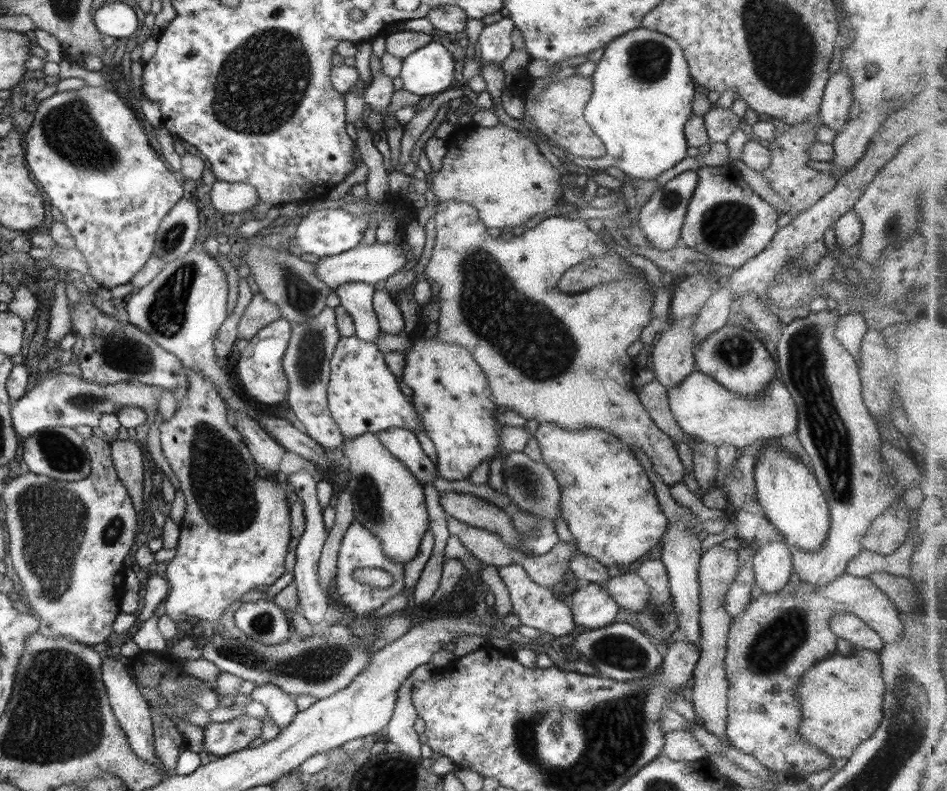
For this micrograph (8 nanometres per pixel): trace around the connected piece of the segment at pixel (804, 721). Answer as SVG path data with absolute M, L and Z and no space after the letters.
M857 648L849 656L830 655L805 670L795 688L795 701L801 711L797 733L825 756L848 759L857 745L873 734L882 719L883 692L885 685L878 653Z

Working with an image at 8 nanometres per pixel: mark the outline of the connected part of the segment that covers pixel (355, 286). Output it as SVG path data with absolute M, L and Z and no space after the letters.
M359 282L344 283L333 291L340 300L341 308L351 316L354 335L363 342L375 342L379 336L379 325L371 307L373 286Z

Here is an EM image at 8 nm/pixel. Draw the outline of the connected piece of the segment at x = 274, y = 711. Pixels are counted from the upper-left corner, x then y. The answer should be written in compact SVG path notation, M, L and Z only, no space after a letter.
M273 684L254 686L249 696L253 701L263 704L267 717L280 727L289 724L297 712L296 696L281 691Z

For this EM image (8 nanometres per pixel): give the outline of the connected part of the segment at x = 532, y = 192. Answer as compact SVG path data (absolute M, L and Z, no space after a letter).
M470 122L462 123L461 126L453 130L452 135L444 140L445 146L445 155L443 155L443 159L441 159L441 167L435 171L435 173L430 172L431 176L431 190L433 190L433 194L435 194L435 198L437 198L438 202L441 201L461 201L465 202L471 207L475 207L477 209L477 216L479 220L485 225L485 228L503 228L503 226L519 226L520 224L529 224L532 225L535 221L537 221L537 216L542 212L548 211L549 209L555 207L556 198L559 198L561 194L561 174L557 168L553 167L545 157L543 157L539 152L538 148L532 140L525 138L521 133L516 130L507 127L501 123L496 124L493 127L479 127L474 126Z

